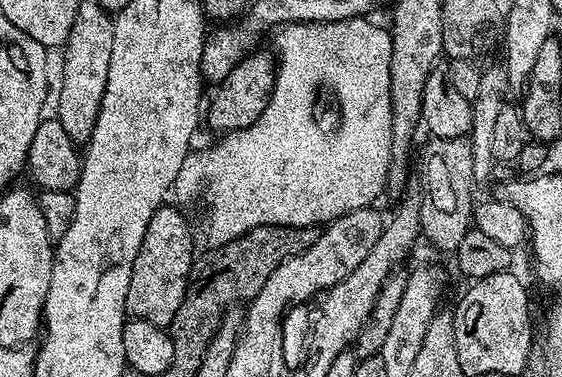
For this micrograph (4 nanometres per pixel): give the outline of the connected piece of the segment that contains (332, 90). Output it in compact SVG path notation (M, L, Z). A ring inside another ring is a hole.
M366 16L350 17L344 21L302 21L296 25L284 25L274 34L274 56L277 58L275 66L275 86L271 92L269 103L265 111L249 127L228 132L223 146L215 153L215 173L206 177L203 173L190 173L190 168L183 168L179 173L177 189L183 193L195 193L203 189L203 197L207 200L207 222L203 225L203 233L212 242L212 246L228 245L233 239L253 231L253 227L266 225L292 225L305 227L306 225L326 226L345 216L349 211L365 209L376 204L379 196L384 196L387 188L387 172L391 158L391 140L393 139L393 111L391 110L391 60L393 59L393 43L390 32L373 22L367 21Z

